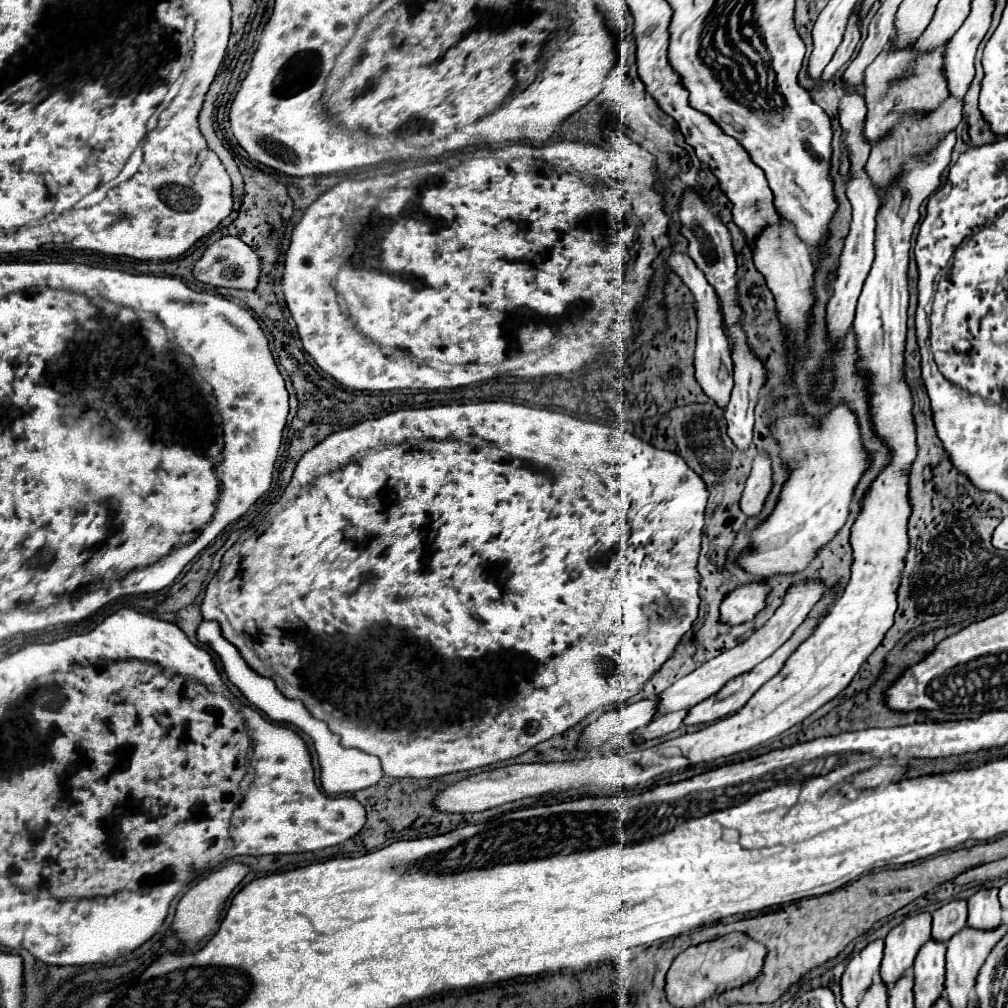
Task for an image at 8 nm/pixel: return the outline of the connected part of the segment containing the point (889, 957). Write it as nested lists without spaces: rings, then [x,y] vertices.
[[[917,913],[901,921],[887,933],[885,957],[881,963],[881,979],[889,985],[895,983],[909,967],[923,943],[931,939],[931,915]]]

